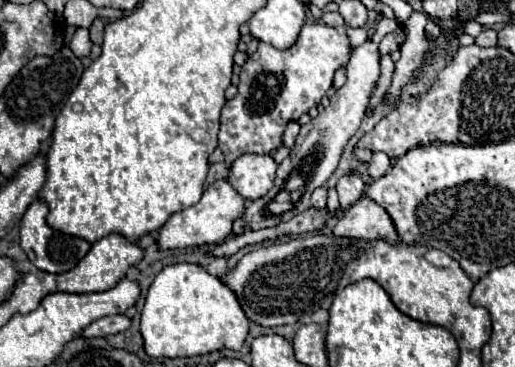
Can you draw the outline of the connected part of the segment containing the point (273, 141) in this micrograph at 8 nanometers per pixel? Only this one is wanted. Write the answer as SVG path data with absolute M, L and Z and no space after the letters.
M313 22L313 24L305 24L297 42L281 52L275 50L271 44L259 42L259 48L247 58L247 62L241 68L241 82L239 82L239 92L233 100L227 100L227 104L221 110L221 130L219 130L219 148L223 150L225 156L225 164L231 166L239 156L247 154L271 154L275 148L281 146L283 142L283 132L285 126L291 120L299 120L301 114L309 112L311 108L315 108L321 98L327 94L327 90L333 84L333 74L339 66L347 64L347 58L351 54L351 46L345 34L341 34L339 30L321 24L321 22Z

